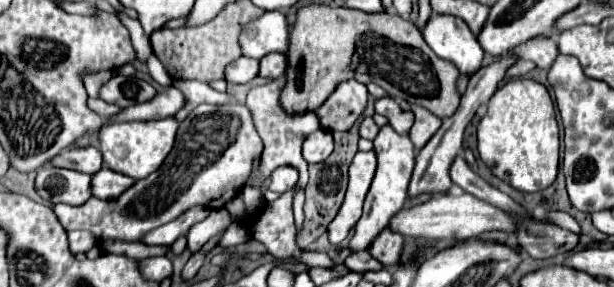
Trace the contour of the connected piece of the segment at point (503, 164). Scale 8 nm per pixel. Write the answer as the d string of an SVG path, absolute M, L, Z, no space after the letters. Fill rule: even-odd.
M529 78L507 80L489 100L487 114L477 128L479 156L493 176L521 192L539 192L551 186L559 168L559 126L547 88Z

